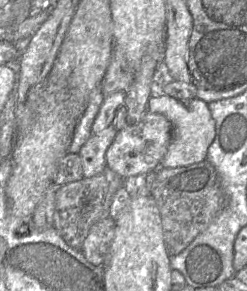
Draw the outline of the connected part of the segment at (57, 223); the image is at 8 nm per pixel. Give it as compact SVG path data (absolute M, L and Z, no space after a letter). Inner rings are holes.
M108 168L93 177L58 186L55 192L53 227L65 242L76 250L82 245L93 225L110 216L110 207L115 193L124 186L125 179Z

